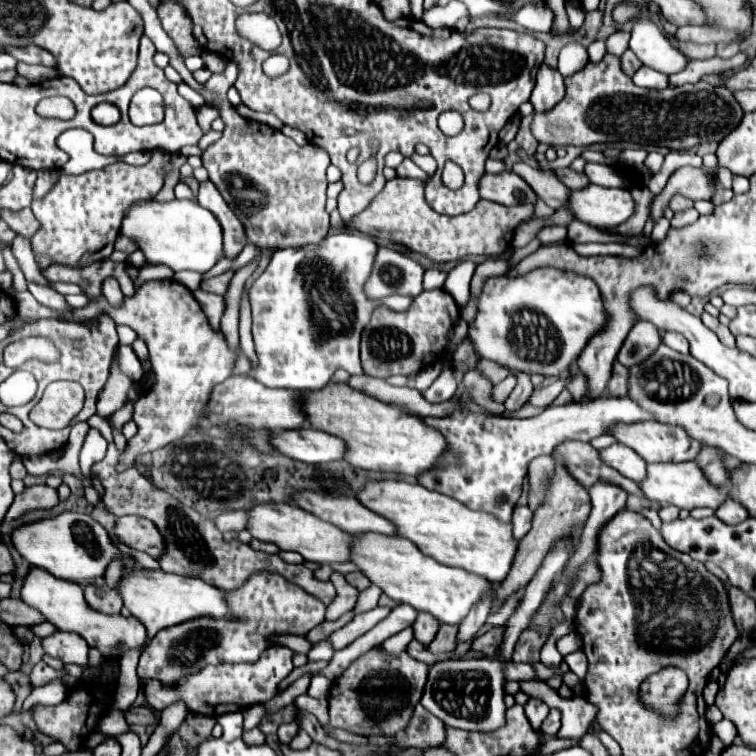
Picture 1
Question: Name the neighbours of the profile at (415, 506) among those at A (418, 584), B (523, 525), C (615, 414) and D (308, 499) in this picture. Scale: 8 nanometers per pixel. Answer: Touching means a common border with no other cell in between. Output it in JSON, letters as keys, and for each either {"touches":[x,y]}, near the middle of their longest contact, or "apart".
{"A":{"touches":[441,562]},"B":{"touches":[512,531]},"C":{"touches":[461,502]},"D":{"touches":[378,514]}}

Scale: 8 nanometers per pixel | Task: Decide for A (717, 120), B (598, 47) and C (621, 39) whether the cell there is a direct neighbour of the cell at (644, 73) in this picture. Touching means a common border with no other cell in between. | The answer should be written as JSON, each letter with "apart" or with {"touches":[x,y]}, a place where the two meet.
{"A":{"touches":[646,88]},"B":"apart","C":"apart"}

